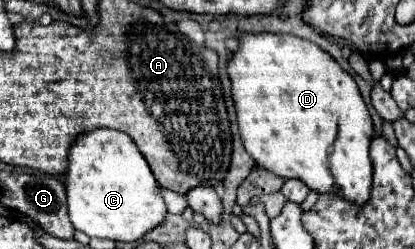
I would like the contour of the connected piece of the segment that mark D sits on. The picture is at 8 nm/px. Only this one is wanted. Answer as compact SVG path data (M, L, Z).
M247 32L241 34L239 50L227 62L227 74L241 142L257 166L285 180L299 178L317 192L341 192L347 200L357 204L369 200L373 176L369 142L373 138L373 122L355 80L327 52L293 34Z

